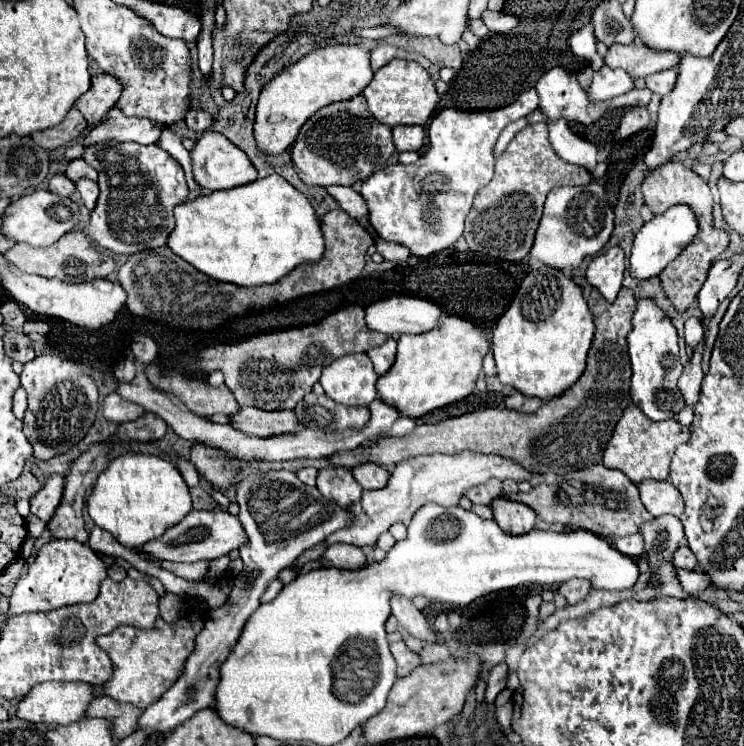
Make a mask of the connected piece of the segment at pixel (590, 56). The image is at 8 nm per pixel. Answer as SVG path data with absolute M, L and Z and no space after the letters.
M592 24L584 26L578 34L574 34L570 38L570 46L572 46L572 52L584 60L590 62L590 66L594 66L594 70L598 70L604 60L596 54L596 40L594 40L594 34L592 34Z

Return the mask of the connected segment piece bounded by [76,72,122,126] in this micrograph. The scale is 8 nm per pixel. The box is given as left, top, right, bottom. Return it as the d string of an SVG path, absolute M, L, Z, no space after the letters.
M102 72L92 76L92 88L78 98L76 108L82 112L90 126L96 126L106 118L108 110L118 102L120 94L122 84L118 84L116 76Z

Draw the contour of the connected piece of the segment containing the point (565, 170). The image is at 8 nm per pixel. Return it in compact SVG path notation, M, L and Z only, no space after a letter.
M544 124L526 126L514 136L506 152L496 158L494 178L490 184L480 188L478 196L474 198L464 230L468 250L520 262L528 256L534 242L546 194L556 186L584 186L590 182L594 182L594 176L586 168L570 164L554 152L548 142L548 128Z

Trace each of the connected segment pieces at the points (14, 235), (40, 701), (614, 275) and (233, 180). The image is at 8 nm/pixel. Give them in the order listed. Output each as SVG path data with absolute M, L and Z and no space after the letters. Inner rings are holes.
M36 190L28 196L22 196L20 200L12 202L4 210L2 234L14 242L24 242L30 246L50 246L60 236L70 232L78 224L78 218L80 218L80 210L70 198L54 196L52 192L46 192L46 190ZM70 206L74 206L74 212L70 210Z
M54 682L38 684L30 696L22 698L16 716L28 722L70 724L84 716L92 700L92 686L82 682Z
M620 246L608 248L604 254L598 254L586 268L586 282L594 286L608 302L614 302L618 290L622 288L624 278L624 252Z
M206 132L196 142L196 146L192 150L192 164L194 164L194 180L210 192L244 186L258 178L258 172L250 164L246 152L238 152L238 148L234 148L234 144L230 144L230 140L226 140L222 134L216 134L216 132Z

